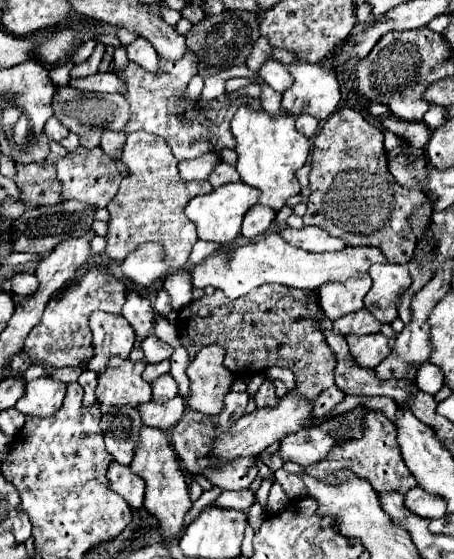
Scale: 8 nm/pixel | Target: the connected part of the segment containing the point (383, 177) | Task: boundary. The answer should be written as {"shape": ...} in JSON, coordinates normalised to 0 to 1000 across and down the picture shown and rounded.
{"shape":[[[744,195],[700,234],[687,256],[687,306],[683,306],[683,356],[678,377],[670,385],[674,403],[700,403],[722,413],[731,424],[744,424],[762,435],[762,442],[819,438],[833,442],[859,470],[899,470],[912,456],[916,424],[907,406],[899,403],[899,385],[925,370],[938,352],[930,342],[894,338],[859,317],[850,302],[850,267],[841,256],[841,238],[815,224],[789,199],[780,195]]]}

